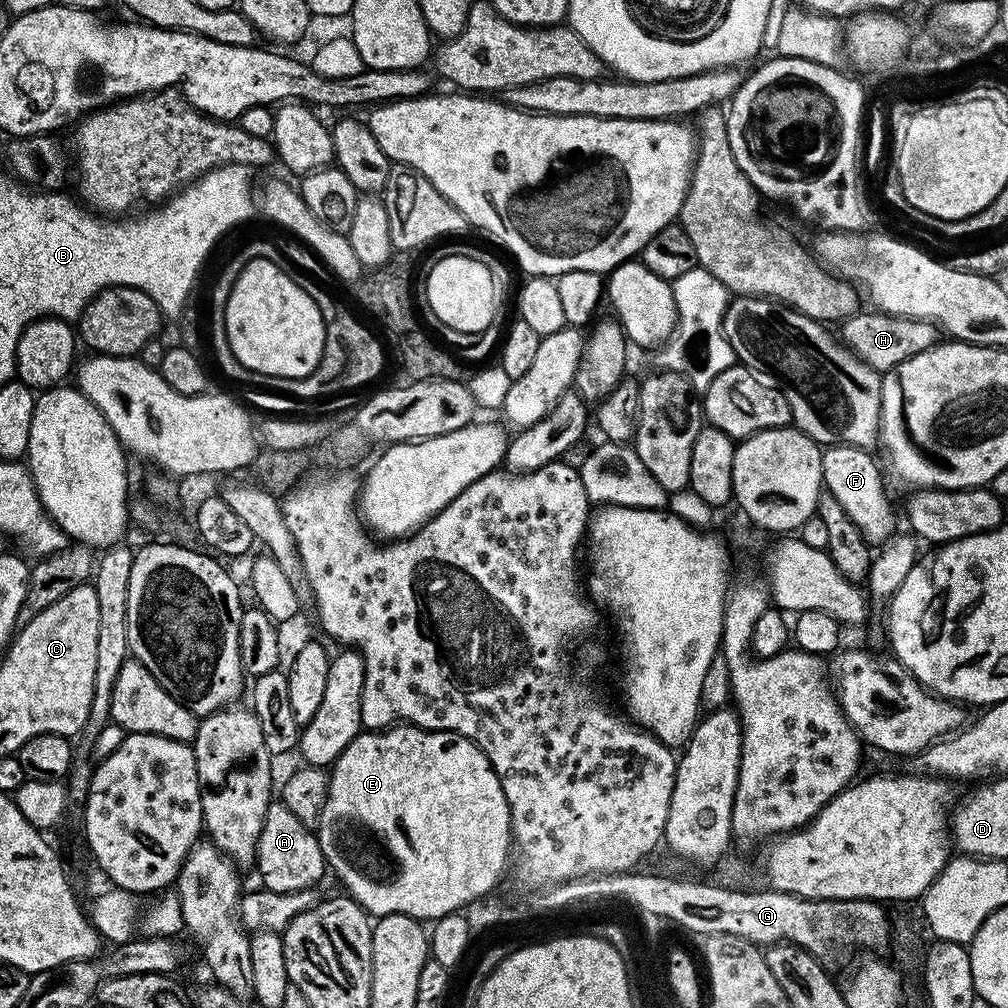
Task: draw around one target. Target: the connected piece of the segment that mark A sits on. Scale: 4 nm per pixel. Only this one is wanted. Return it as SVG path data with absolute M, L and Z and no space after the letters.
M282 802L268 805L268 813L262 826L262 834L256 847L255 871L260 871L260 880L269 892L301 892L316 888L319 880L326 876L324 855L315 831L304 824Z

